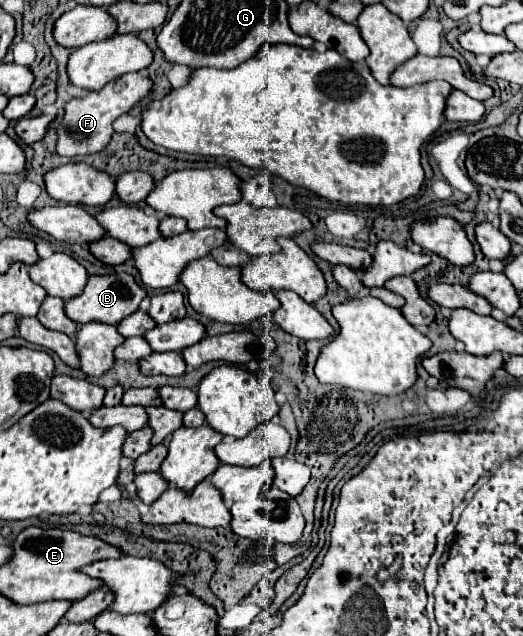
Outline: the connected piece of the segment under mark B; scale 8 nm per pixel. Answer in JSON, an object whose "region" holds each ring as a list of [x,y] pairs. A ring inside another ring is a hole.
{"region":[[[110,274],[110,276],[90,276],[84,292],[80,298],[72,298],[66,302],[64,310],[66,316],[78,324],[84,322],[104,322],[104,324],[118,324],[126,316],[134,314],[140,306],[140,302],[146,298],[146,290],[136,284],[136,280],[130,274]]]}

